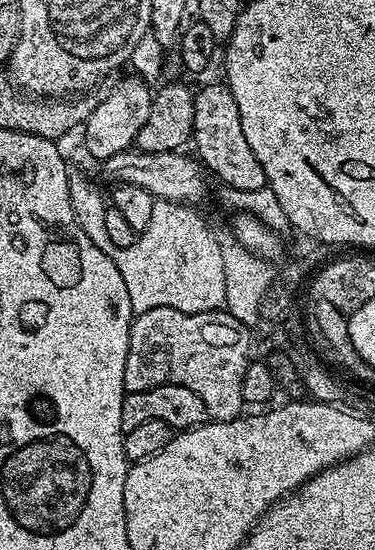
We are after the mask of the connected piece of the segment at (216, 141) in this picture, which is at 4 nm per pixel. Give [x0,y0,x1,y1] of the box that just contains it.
[193,83,267,191]

